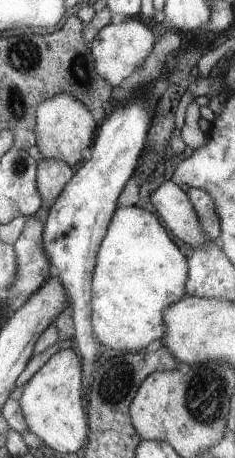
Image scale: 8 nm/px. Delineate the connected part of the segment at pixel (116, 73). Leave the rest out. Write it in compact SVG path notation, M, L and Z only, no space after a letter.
M126 19L126 21L112 21L110 25L102 27L92 43L88 45L92 49L92 59L96 59L96 73L108 81L112 85L112 89L116 89L130 73L134 73L134 69L138 65L142 65L142 61L146 59L146 55L150 53L150 49L154 47L154 35L148 29L148 25L144 25L140 19Z

